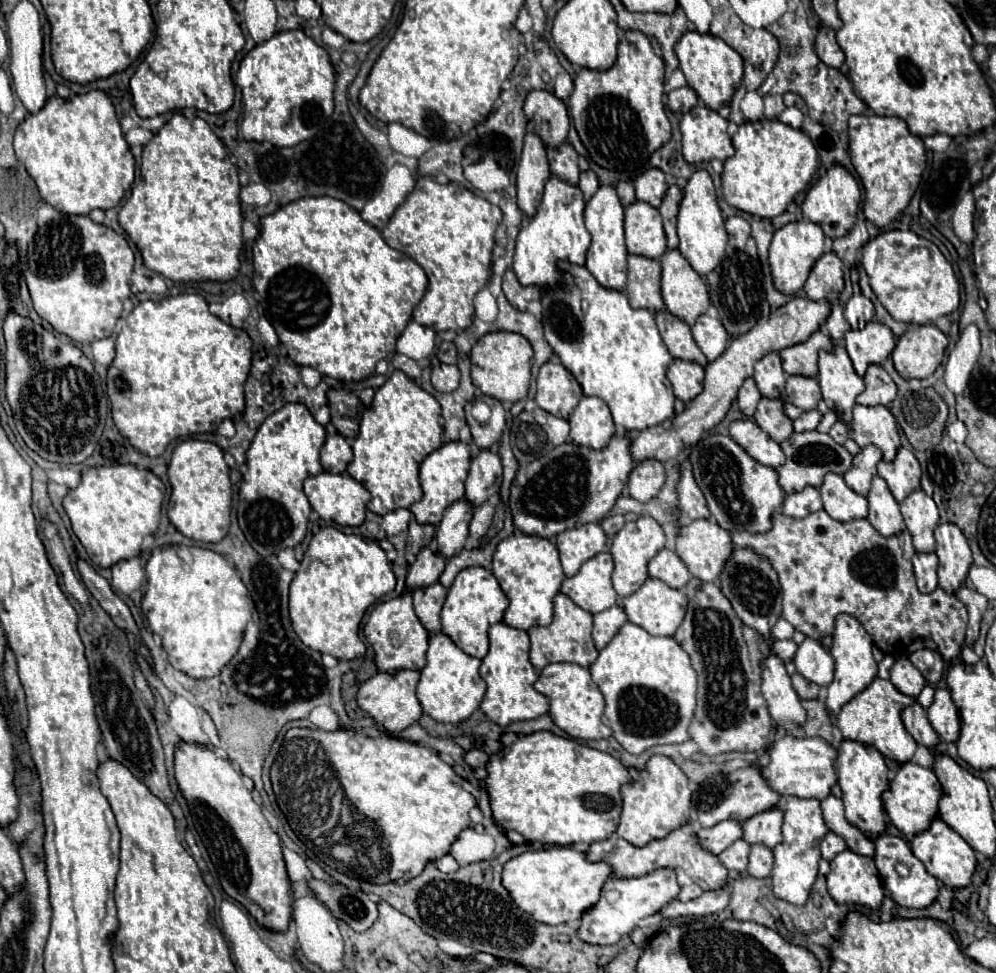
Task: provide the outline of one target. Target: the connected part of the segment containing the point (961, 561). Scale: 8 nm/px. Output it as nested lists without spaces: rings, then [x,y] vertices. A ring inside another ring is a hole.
[[[947,522],[937,524],[935,540],[937,540],[935,554],[939,556],[939,568],[937,568],[939,586],[945,592],[955,592],[955,588],[963,584],[969,566],[973,564],[969,544],[957,526]]]

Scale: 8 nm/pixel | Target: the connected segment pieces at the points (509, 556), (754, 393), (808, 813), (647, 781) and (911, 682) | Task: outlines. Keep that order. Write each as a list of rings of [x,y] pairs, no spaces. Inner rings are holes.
[[[513,532],[511,536],[503,538],[493,554],[493,574],[501,584],[503,592],[509,598],[509,608],[505,610],[503,622],[519,628],[529,630],[531,626],[547,626],[553,618],[553,598],[565,580],[561,570],[557,546],[549,538],[529,536],[523,532]]]
[[[747,378],[747,380],[741,384],[739,394],[737,394],[737,402],[739,402],[741,412],[751,418],[751,416],[755,414],[755,406],[757,406],[759,398],[761,398],[761,392],[759,392],[755,380],[753,380],[753,378]]]
[[[787,796],[785,798],[785,822],[783,822],[783,842],[779,842],[773,848],[775,854],[775,864],[773,864],[773,892],[777,898],[787,900],[791,904],[805,904],[809,890],[817,878],[817,864],[821,858],[819,844],[823,836],[829,832],[827,824],[823,822],[821,816],[821,806],[819,800],[809,798],[809,800],[799,800],[797,796]]]
[[[659,754],[651,756],[645,768],[639,770],[639,778],[621,788],[621,796],[623,808],[617,834],[635,846],[643,846],[653,838],[663,838],[671,830],[679,828],[689,820],[691,812],[689,778],[669,756]]]
[[[897,658],[891,668],[891,682],[893,686],[903,692],[905,696],[917,698],[919,692],[925,688],[925,678],[921,672],[909,662],[909,658]]]

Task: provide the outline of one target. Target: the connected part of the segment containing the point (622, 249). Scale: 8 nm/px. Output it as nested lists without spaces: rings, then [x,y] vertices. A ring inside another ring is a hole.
[[[601,184],[599,190],[593,194],[593,198],[585,206],[585,226],[591,234],[591,246],[587,250],[587,270],[597,278],[597,282],[605,288],[623,290],[623,284],[627,280],[627,246],[623,236],[623,204],[615,192],[613,186]]]

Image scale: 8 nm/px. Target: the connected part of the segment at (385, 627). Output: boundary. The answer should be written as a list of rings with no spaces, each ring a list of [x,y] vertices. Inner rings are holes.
[[[405,592],[393,600],[377,604],[375,610],[369,614],[369,620],[363,628],[363,632],[375,648],[375,662],[381,672],[393,672],[399,668],[421,670],[425,666],[429,630],[417,618],[409,592]]]

